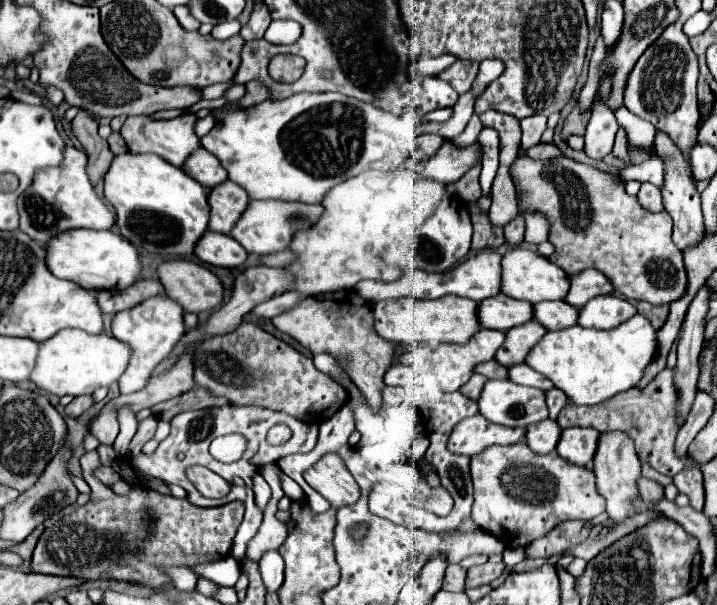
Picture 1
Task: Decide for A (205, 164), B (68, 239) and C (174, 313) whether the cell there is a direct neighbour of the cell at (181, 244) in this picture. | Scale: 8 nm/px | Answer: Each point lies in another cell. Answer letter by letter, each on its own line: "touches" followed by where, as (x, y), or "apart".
A: touches (194, 178)
B: touches (124, 238)
C: apart

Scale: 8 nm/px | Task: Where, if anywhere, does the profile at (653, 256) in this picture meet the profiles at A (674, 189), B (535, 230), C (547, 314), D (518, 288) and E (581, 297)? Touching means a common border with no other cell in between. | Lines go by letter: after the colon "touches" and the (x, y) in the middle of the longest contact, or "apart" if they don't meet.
A: touches (672, 230)
B: touches (543, 214)
C: apart
D: touches (559, 267)
E: touches (598, 271)

